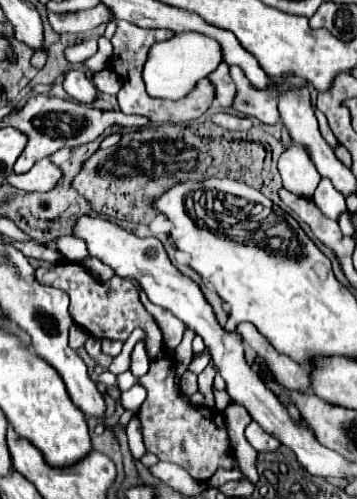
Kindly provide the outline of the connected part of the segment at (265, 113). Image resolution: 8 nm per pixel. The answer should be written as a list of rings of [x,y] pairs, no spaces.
[[[229,66],[229,74],[235,82],[237,94],[233,98],[233,110],[243,116],[255,116],[263,124],[275,124],[279,118],[277,112],[277,96],[273,92],[261,92],[257,90],[245,74],[239,70],[239,66]]]

